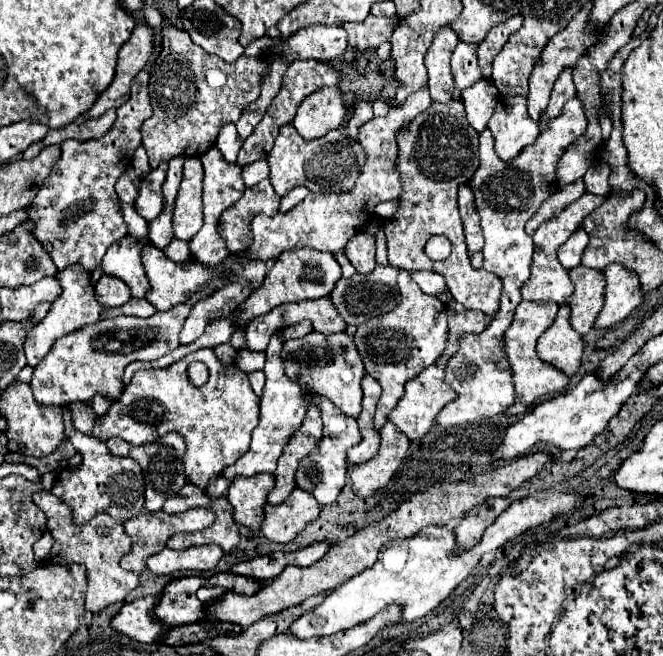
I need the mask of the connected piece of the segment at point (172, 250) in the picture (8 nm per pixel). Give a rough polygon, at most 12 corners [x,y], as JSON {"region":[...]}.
{"region":[[171,240],[163,248],[171,260],[187,260],[191,256],[189,244]]}

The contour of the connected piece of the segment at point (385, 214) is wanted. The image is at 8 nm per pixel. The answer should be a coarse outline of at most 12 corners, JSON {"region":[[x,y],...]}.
{"region":[[397,200],[381,202],[375,215],[388,220],[399,208]]}

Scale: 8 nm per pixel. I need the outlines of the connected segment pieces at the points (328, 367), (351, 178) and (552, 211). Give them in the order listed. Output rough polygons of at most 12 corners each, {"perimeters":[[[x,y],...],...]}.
{"perimeters":[[[311,332],[281,350],[285,376],[361,412],[363,362],[345,334]],[[291,124],[267,162],[279,196],[353,188],[365,154],[339,128],[307,142]],[[583,180],[559,188],[527,222],[527,234],[555,218],[581,194]]]}

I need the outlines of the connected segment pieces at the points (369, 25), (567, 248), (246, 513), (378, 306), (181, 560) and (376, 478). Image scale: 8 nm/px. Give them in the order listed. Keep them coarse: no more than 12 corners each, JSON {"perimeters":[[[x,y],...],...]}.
{"perimeters":[[[369,14],[363,22],[345,22],[349,48],[357,52],[375,50],[397,26],[397,18]],[[583,228],[557,250],[563,268],[579,264],[589,240]],[[275,476],[233,478],[227,500],[233,520],[259,530]],[[391,266],[341,278],[331,292],[347,324],[361,326],[397,308]],[[217,544],[165,548],[149,556],[147,570],[175,574],[213,570],[223,556]],[[387,422],[377,456],[351,470],[353,492],[373,496],[393,480],[409,438]]]}

